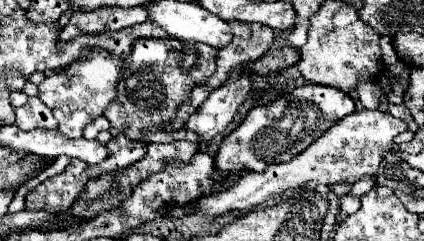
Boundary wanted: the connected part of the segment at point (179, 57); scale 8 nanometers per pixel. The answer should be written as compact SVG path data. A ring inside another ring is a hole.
M149 38L149 40L137 40L133 44L131 56L127 58L127 68L125 74L127 78L123 80L125 84L119 86L119 98L109 104L105 110L105 118L111 122L113 128L123 132L129 140L141 140L145 144L149 142L171 142L171 140L189 140L193 144L199 144L201 138L193 130L179 128L179 130L169 130L173 118L177 116L177 110L185 100L191 100L191 88L205 84L213 74L215 74L215 60L217 60L217 48L211 48L207 44L199 42L187 42L175 40L175 38Z

